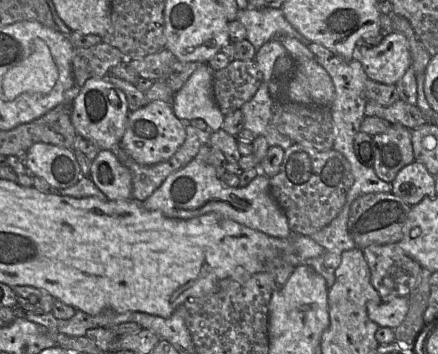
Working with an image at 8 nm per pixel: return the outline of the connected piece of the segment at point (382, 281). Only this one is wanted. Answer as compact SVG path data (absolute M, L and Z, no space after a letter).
M398 243L370 245L362 252L370 269L371 284L378 292L382 302L389 302L396 297L408 297L417 286L422 267L406 255Z

